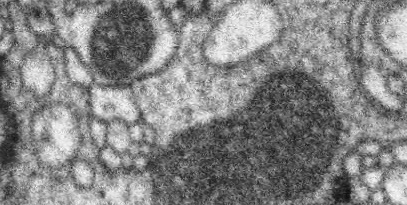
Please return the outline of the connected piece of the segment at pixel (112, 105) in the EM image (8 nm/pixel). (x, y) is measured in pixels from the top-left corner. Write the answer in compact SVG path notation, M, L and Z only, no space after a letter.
M94 86L87 92L90 100L91 116L106 123L121 119L130 125L140 120L139 108L135 103L130 86Z

